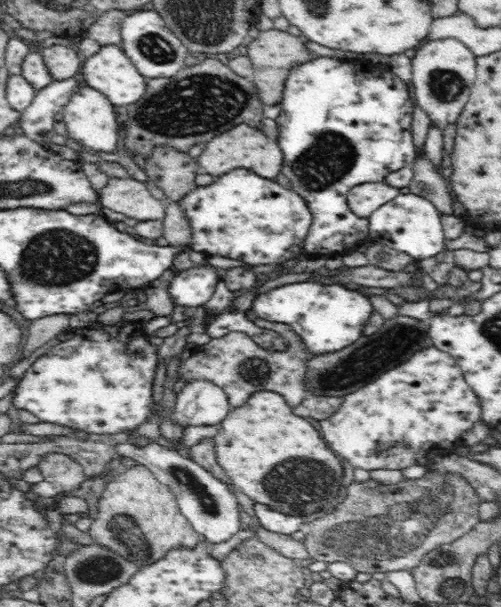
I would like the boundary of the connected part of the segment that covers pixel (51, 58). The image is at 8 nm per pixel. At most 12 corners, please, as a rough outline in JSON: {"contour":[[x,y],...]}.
{"contour":[[64,45],[41,51],[54,80],[78,77],[79,52]]}

